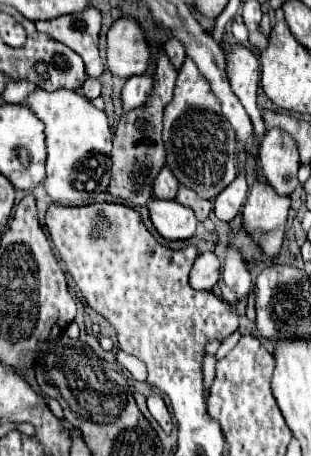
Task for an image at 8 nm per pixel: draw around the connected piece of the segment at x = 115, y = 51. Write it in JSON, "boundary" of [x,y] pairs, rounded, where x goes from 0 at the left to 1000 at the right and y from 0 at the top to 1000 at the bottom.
{"boundary":[[[392,37],[354,59],[341,77],[341,129],[354,160],[386,173],[469,156],[482,116],[457,68],[424,42]]]}

